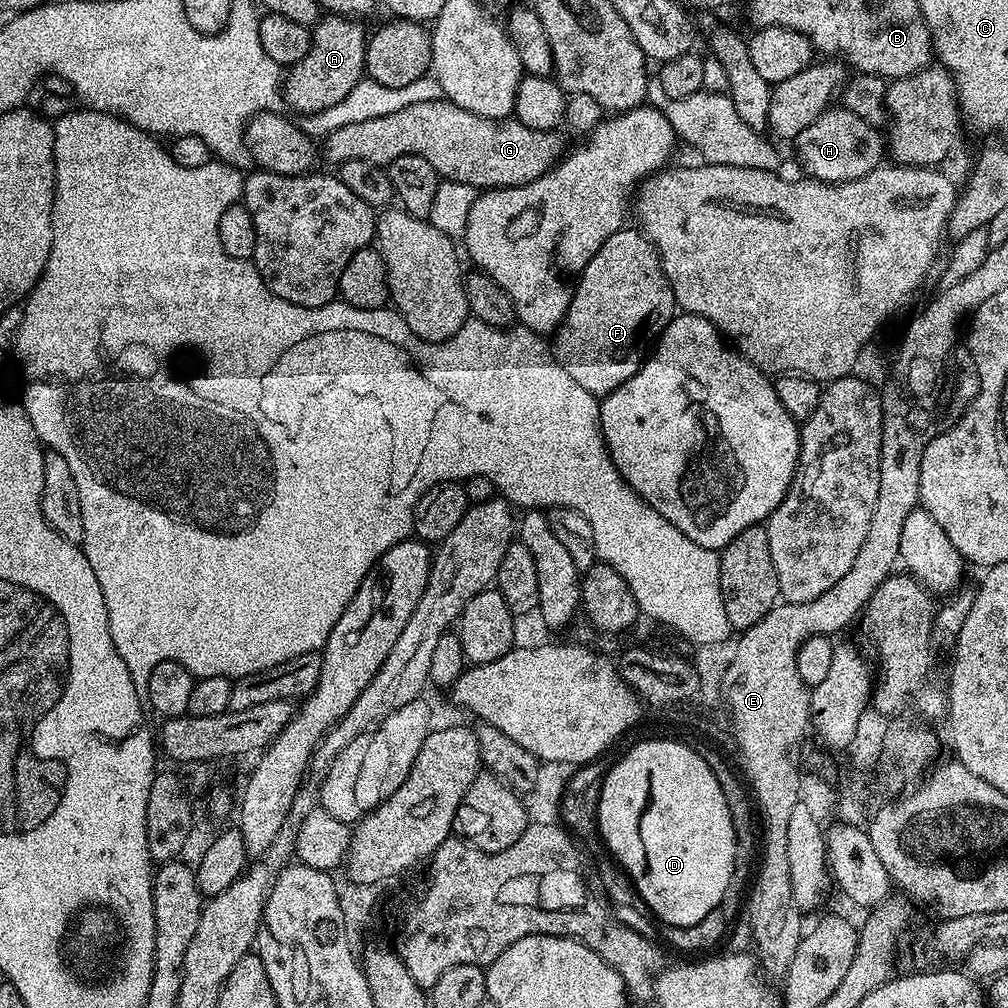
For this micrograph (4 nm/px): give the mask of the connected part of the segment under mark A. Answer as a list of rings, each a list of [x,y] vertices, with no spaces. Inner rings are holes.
[[[328,14],[317,20],[311,29],[312,45],[306,58],[302,58],[298,63],[291,65],[282,80],[283,99],[294,111],[315,114],[326,110],[344,100],[346,94],[350,94],[350,90],[354,90],[354,86],[358,86],[358,82],[365,79],[364,59],[366,58],[368,42],[366,31],[364,32],[364,28],[360,24],[363,23],[359,19],[337,14]]]

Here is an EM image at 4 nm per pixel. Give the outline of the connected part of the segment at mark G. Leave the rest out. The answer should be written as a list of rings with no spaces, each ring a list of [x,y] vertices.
[[[443,99],[414,102],[414,106],[406,106],[395,114],[342,126],[323,137],[322,152],[336,166],[350,159],[387,166],[394,162],[394,158],[414,154],[426,158],[426,162],[430,162],[445,180],[469,184],[477,190],[491,190],[522,186],[542,178],[542,174],[559,164],[565,155],[566,147],[560,135],[559,131],[530,130],[530,126],[522,126],[522,122],[515,118],[482,118]]]

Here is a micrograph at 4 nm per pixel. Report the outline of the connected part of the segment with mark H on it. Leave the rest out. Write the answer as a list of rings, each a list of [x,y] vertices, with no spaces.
[[[832,106],[796,136],[794,147],[800,155],[801,166],[811,179],[823,180],[826,184],[845,184],[861,180],[881,167],[883,160],[880,159],[886,156],[886,140],[876,132],[879,132],[877,125],[862,122],[858,114],[850,114],[846,107]]]

